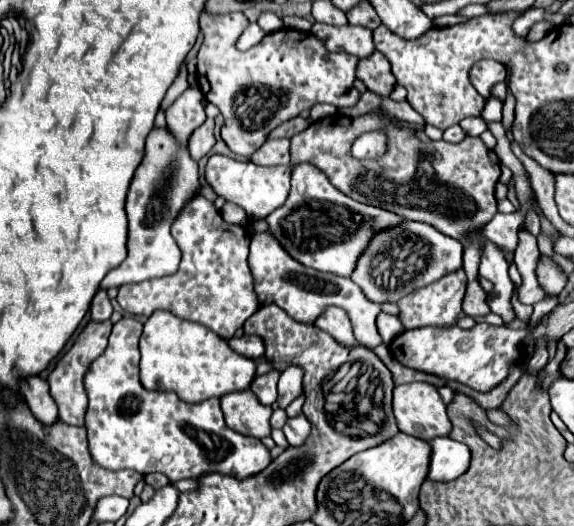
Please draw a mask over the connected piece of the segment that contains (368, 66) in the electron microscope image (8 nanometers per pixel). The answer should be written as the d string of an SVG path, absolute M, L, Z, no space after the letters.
M373 52L371 58L359 60L357 78L361 78L369 90L373 90L381 96L389 96L389 92L395 84L395 76L391 74L389 60L381 52Z

